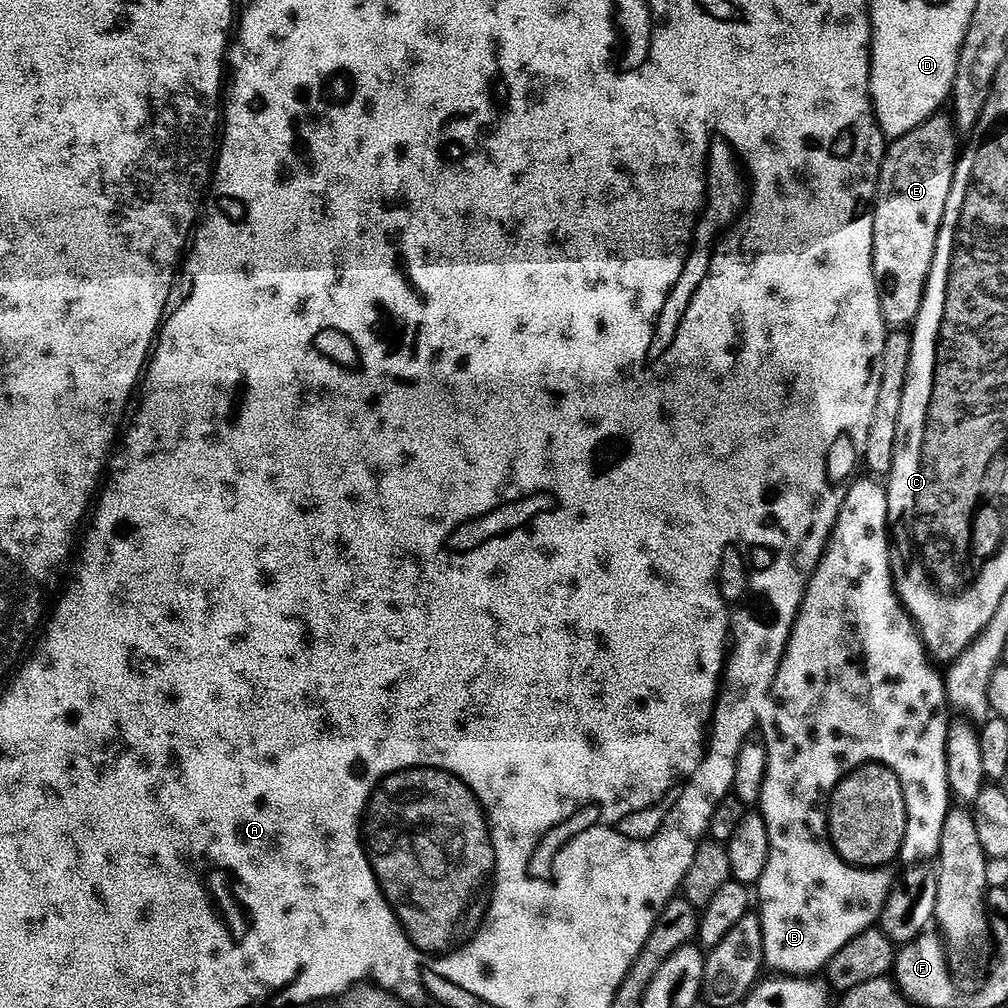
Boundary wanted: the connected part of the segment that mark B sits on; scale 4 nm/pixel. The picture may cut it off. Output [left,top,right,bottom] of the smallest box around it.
[754,479,950,978]

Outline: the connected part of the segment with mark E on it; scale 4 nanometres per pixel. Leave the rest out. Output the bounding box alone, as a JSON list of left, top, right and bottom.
[874,114,958,328]

